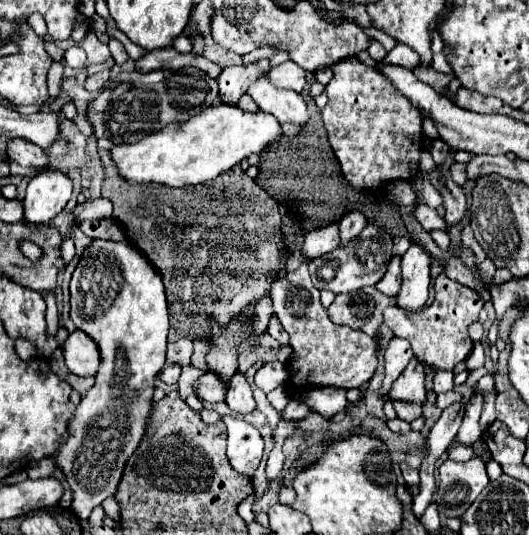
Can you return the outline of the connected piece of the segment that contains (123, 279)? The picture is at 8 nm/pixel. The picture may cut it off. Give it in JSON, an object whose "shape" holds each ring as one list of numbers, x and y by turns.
{"shape":[[96,239,92,241,92,245,82,253,80,263,76,267,76,271,72,273,72,281,70,281,70,319,74,321,76,329,84,331,88,337,94,339,94,343,98,345,100,351,100,367,94,375,94,385,82,395,80,403,74,409,74,415,68,421,68,439,58,447,58,451,54,453,54,465,64,473,70,489,72,489,72,511,80,517,80,519,88,519,90,511,100,505,104,501,102,495,114,495,118,489,118,483,122,479,124,467,126,467,126,459,136,451,136,447,140,445,144,431,148,427,148,417,152,415,152,393,154,393,154,381,156,375,160,373,160,369,166,363,166,337,168,337,168,311,166,311,166,295,164,295,164,285,162,279,158,275,158,271,148,263,148,259,144,259,144,255,140,255,132,245,128,245,128,241,104,241,104,239]]}

